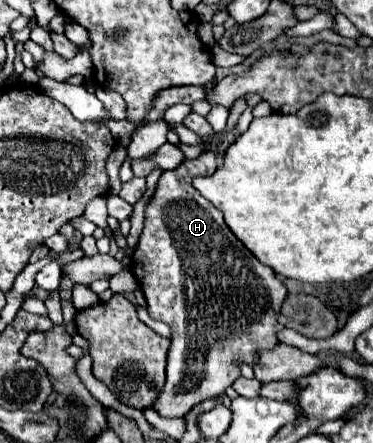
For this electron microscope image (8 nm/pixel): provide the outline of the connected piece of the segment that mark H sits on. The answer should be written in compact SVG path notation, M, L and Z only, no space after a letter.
M220 143L204 149L196 159L184 159L178 169L164 171L160 175L156 191L146 207L144 231L132 253L132 273L148 301L150 317L172 329L166 385L152 405L158 415L166 419L186 417L202 401L222 395L226 387L240 377L236 361L254 365L256 351L278 345L276 333L284 329L278 323L278 313L282 301L286 299L286 287L276 279L276 273L270 267L254 259L254 255L234 237L234 233L230 233L222 213L200 193L196 193L196 189L192 189L194 177L214 173L218 147Z

